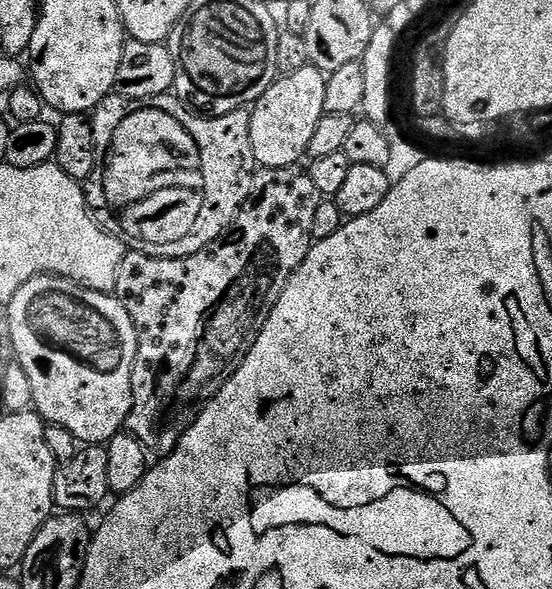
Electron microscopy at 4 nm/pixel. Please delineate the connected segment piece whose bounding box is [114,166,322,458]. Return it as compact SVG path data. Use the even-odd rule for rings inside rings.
M300 166L260 168L254 177L251 197L244 203L231 231L210 246L182 258L147 256L125 251L118 266L118 282L114 293L130 314L138 334L138 354L132 375L132 405L126 430L149 453L163 458L178 446L182 434L196 420L204 405L222 390L224 383L238 370L250 346L258 338L262 326L270 318L270 310L278 302L286 282L290 282L298 266L313 246L314 213L321 202L318 186Z

